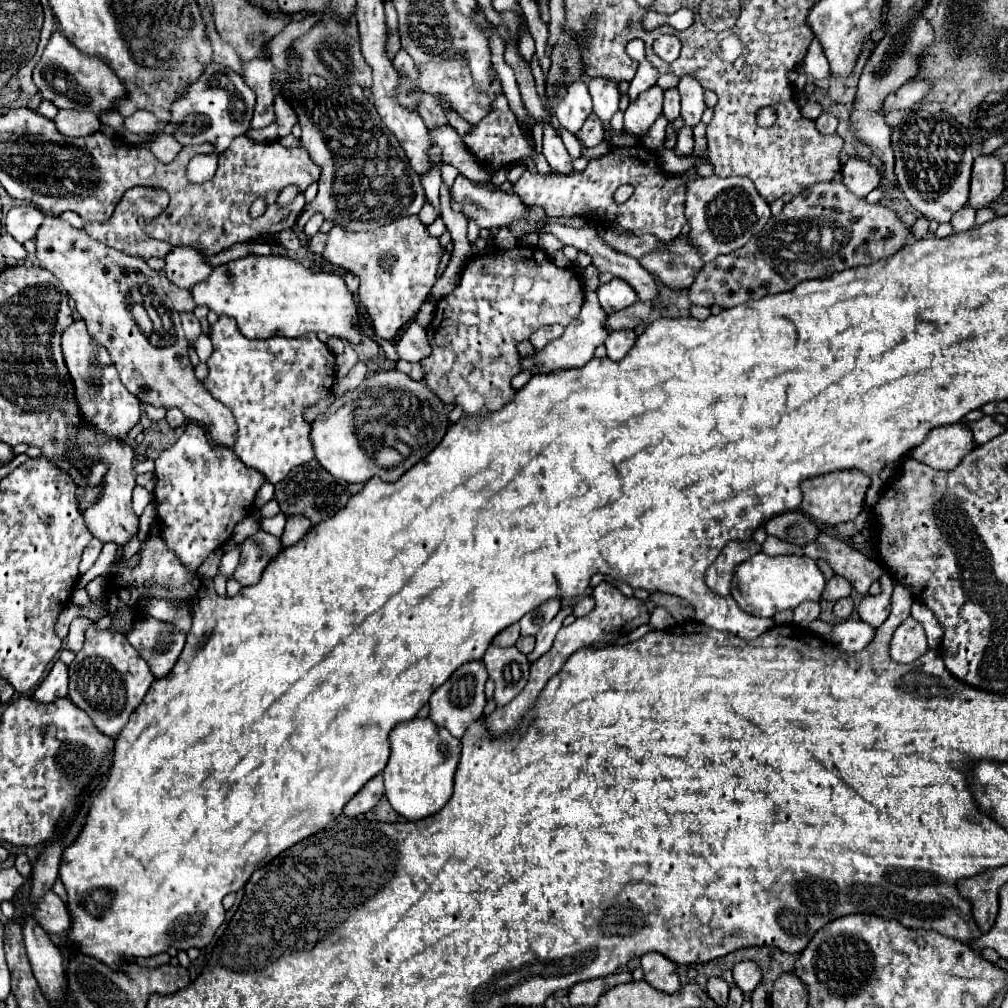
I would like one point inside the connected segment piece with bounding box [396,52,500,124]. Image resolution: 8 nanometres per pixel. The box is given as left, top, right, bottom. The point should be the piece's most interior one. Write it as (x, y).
(451, 81)

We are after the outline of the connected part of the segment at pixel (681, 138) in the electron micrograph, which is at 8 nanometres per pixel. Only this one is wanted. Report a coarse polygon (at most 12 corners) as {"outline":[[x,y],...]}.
{"outline":[[690,128],[678,132],[676,156],[690,156],[694,138]]}

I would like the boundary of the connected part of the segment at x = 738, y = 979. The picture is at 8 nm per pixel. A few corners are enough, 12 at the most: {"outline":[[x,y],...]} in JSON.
{"outline":[[752,960],[734,964],[734,982],[746,994],[760,984],[762,972]]}

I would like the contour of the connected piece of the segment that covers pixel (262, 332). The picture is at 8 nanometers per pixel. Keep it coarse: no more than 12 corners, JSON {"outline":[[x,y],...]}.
{"outline":[[288,256],[220,264],[192,288],[248,338],[362,342],[342,276]]}

